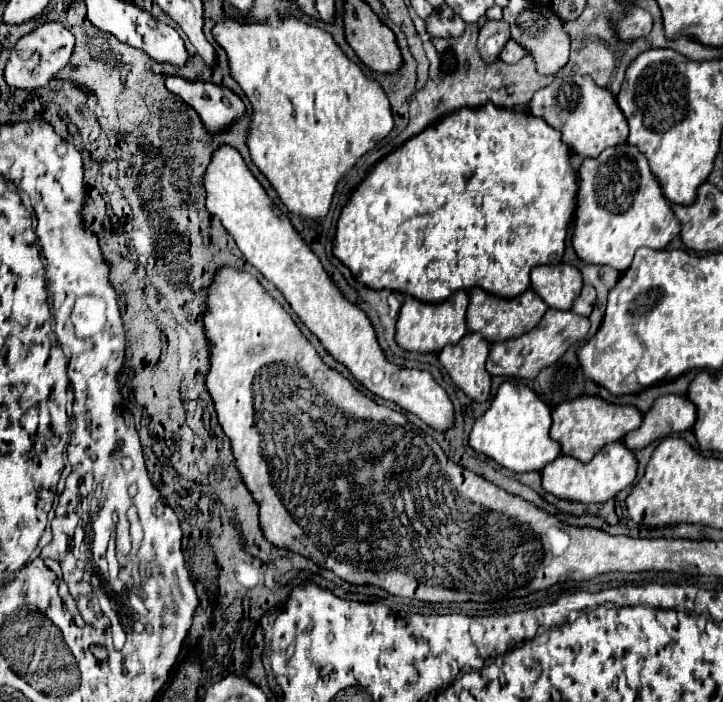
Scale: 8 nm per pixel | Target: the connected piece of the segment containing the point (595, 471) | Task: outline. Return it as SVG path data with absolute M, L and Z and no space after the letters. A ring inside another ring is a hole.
M615 441L605 445L589 463L581 463L573 457L559 455L555 461L547 463L545 469L541 471L541 485L547 493L559 499L579 503L603 503L613 499L625 487L629 487L635 481L635 475L637 475L635 455L621 441Z

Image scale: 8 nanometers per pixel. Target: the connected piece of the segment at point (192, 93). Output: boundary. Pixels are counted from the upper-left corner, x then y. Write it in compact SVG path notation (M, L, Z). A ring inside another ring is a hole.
M167 77L165 85L171 93L177 93L179 97L187 99L187 103L195 107L195 111L199 111L199 117L203 119L203 123L207 123L207 129L211 133L227 129L245 109L243 101L231 89L215 85L211 81Z

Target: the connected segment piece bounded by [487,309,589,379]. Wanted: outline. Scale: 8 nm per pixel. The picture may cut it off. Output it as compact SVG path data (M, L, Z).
M549 309L543 319L539 321L537 327L533 327L529 333L509 339L509 341L499 341L491 343L491 351L487 357L487 371L489 375L505 375L505 377L521 377L521 379L535 379L537 373L557 359L563 357L563 353L579 343L589 331L589 319L583 315L577 315L573 311L559 311L559 309Z

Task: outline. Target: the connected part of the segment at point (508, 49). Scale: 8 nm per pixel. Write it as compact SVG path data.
M511 39L511 41L507 41L507 45L503 47L503 51L501 51L499 57L501 57L505 63L517 63L517 61L521 61L525 55L527 55L527 53L523 51L523 47L519 47L519 43L515 43L515 41Z

